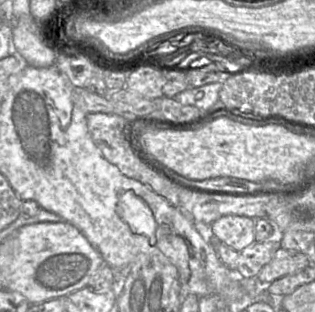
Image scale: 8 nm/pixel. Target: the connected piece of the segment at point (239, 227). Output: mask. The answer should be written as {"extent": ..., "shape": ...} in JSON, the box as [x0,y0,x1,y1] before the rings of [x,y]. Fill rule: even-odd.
{"extent":[212,215,255,252],"shape":[[[226,215],[212,224],[219,241],[237,252],[255,243],[255,220],[246,216]]]}

